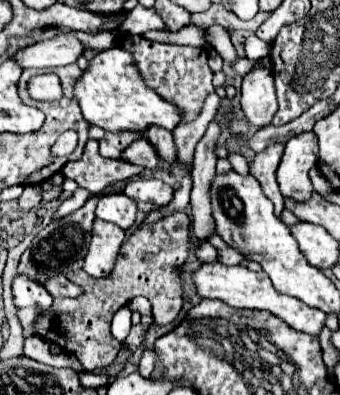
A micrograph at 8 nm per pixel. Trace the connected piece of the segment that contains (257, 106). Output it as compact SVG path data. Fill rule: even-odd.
M268 68L252 70L250 74L244 76L240 106L246 120L256 128L264 128L272 124L272 118L278 110L272 70Z

